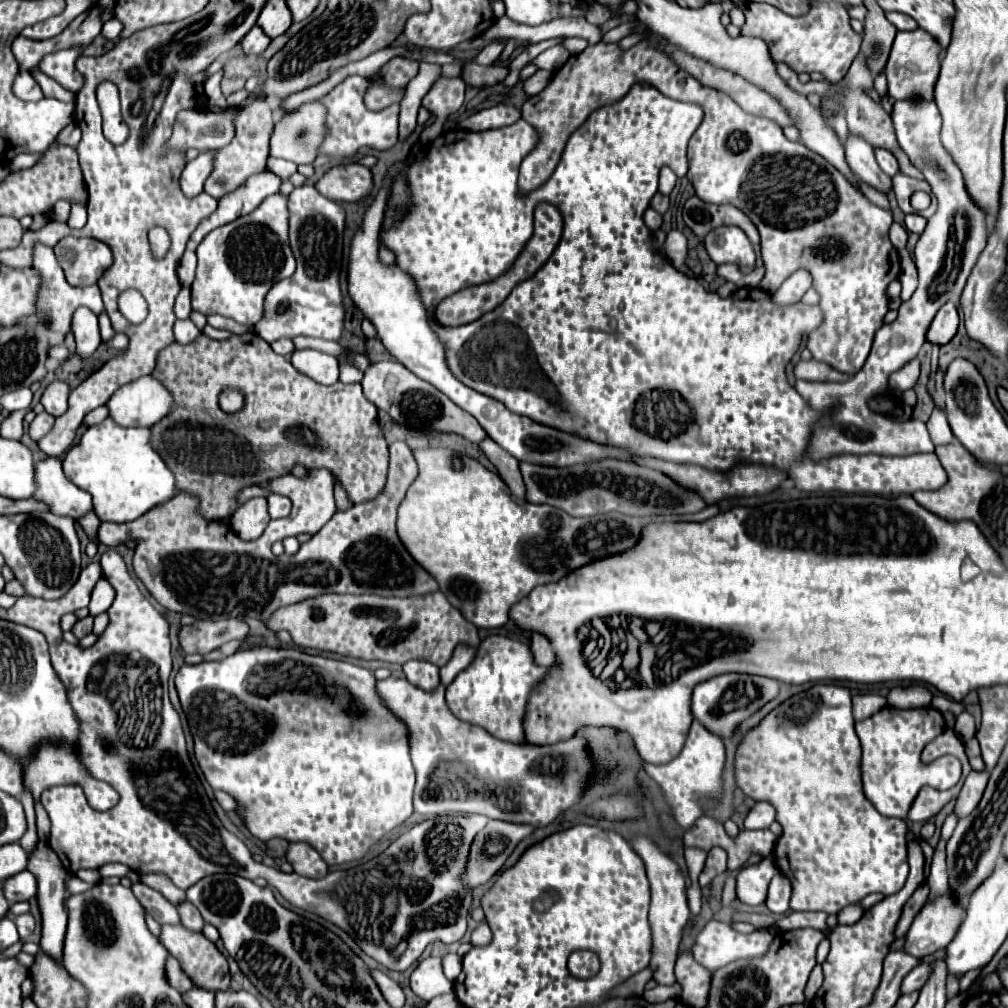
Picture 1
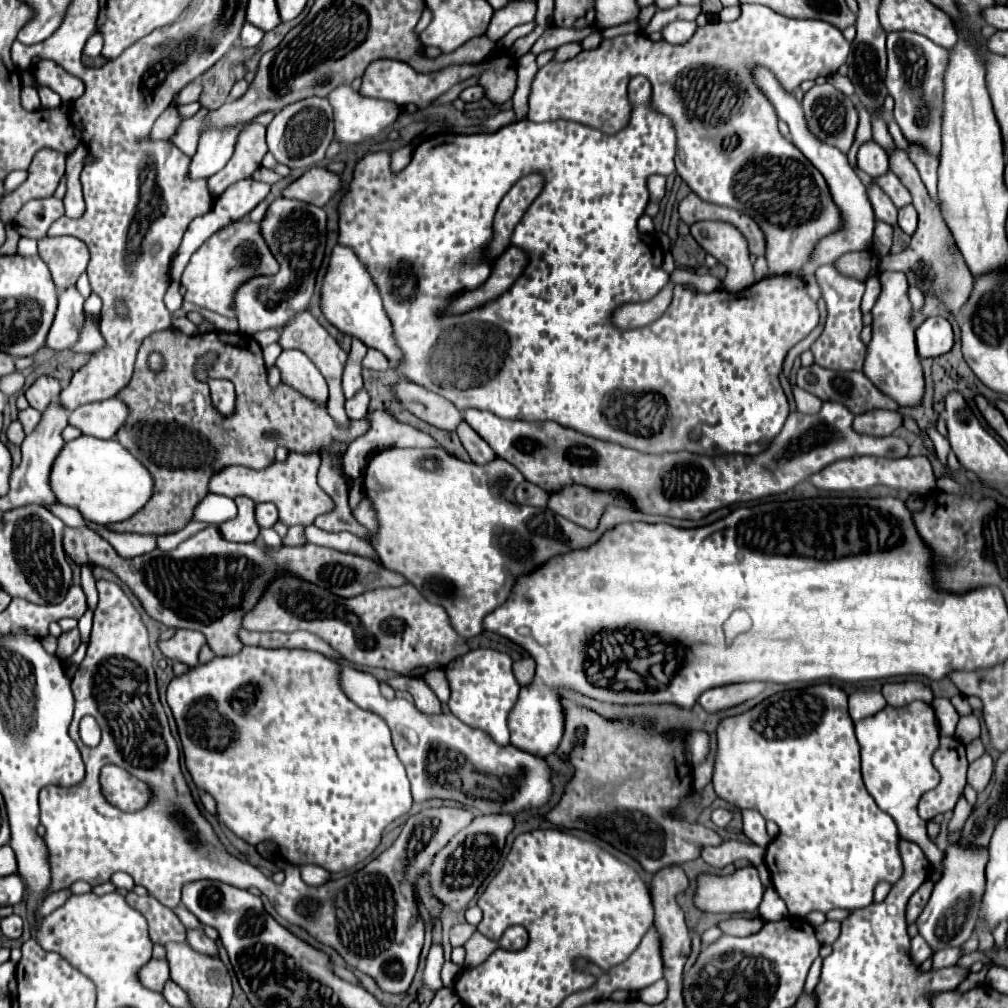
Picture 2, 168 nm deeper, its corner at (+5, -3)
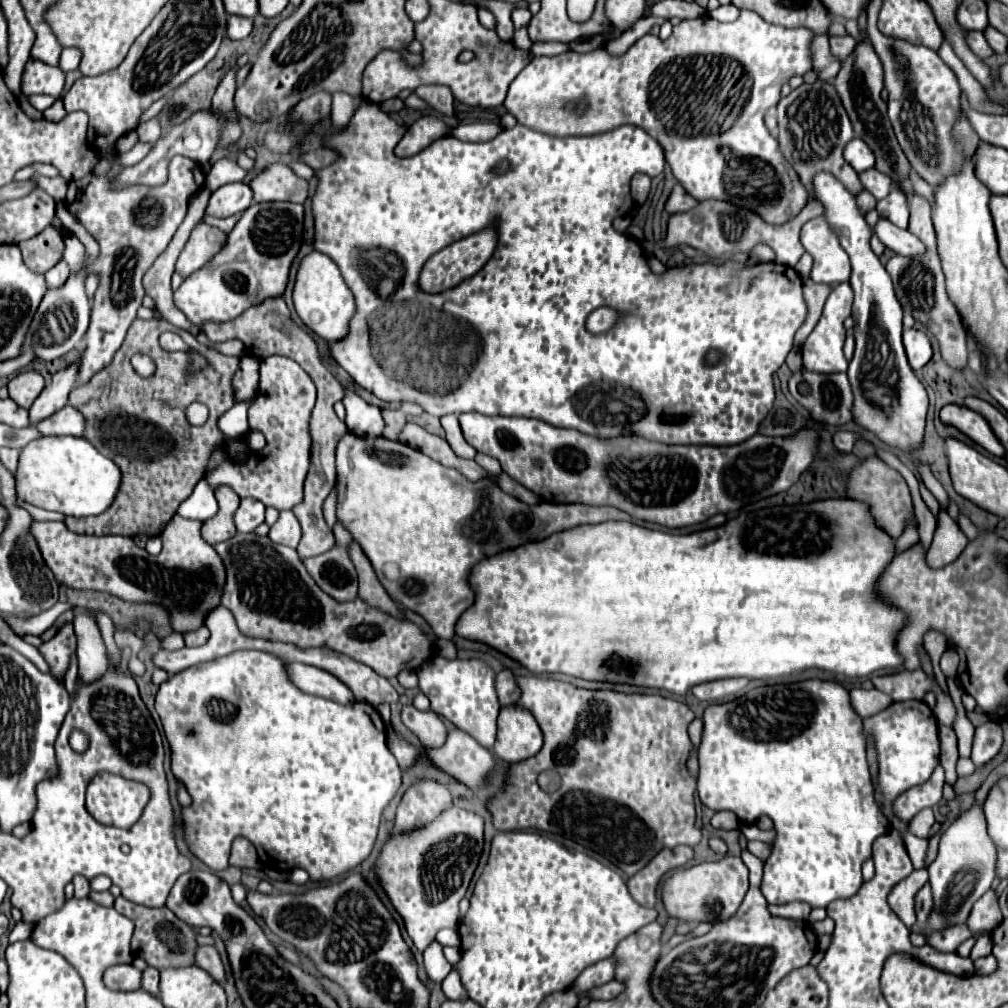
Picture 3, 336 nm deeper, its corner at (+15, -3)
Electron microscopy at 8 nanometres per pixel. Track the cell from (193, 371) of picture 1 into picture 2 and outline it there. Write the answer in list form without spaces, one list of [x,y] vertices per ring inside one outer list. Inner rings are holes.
[[[175,328],[153,332],[151,336],[147,336],[143,340],[143,344],[137,352],[133,378],[117,394],[117,398],[127,404],[129,416],[127,416],[125,424],[119,428],[119,432],[115,434],[115,438],[119,440],[119,444],[123,444],[123,448],[127,448],[151,472],[153,496],[139,512],[135,512],[135,516],[131,516],[123,522],[107,524],[107,528],[113,532],[167,534],[171,530],[181,530],[191,520],[195,506],[209,492],[207,484],[215,472],[219,472],[227,466],[247,466],[247,468],[255,468],[255,470],[267,468],[269,464],[275,462],[277,446],[283,446],[289,452],[301,452],[301,454],[307,454],[313,450],[321,452],[321,450],[329,448],[331,440],[347,440],[347,444],[349,444],[355,438],[363,436],[363,432],[367,432],[365,418],[351,420],[351,428],[347,428],[347,432],[339,432],[339,428],[335,428],[335,422],[331,420],[331,416],[327,416],[325,408],[313,404],[305,396],[299,396],[299,392],[295,392],[293,388],[279,384],[275,390],[271,390],[271,386],[267,384],[267,370],[263,364],[261,346],[251,336],[227,334],[227,332],[203,332],[203,334],[193,334],[193,336],[187,336]],[[153,350],[161,352],[165,358],[167,366],[161,374],[153,374],[151,370],[147,370],[147,354]],[[209,350],[219,352],[219,360],[213,364],[213,370],[209,370],[209,376],[211,378],[229,378],[235,384],[237,408],[233,410],[231,416],[223,416],[219,410],[215,410],[211,396],[209,396],[209,386],[205,382],[195,380],[195,376],[193,376],[193,364],[197,362],[199,356],[203,356]],[[179,386],[189,386],[189,388],[201,392],[205,398],[205,408],[171,408],[171,396],[173,396],[173,392],[179,390]]]

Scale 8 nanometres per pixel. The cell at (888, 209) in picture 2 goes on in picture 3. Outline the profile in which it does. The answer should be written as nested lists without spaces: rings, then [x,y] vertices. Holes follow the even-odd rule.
[[[879,218],[875,224],[875,234],[879,236],[879,240],[891,248],[897,254],[905,254],[905,256],[915,256],[919,252],[925,250],[925,246],[921,244],[921,240],[917,236],[913,236],[909,230],[901,230],[895,224],[891,224],[885,218]]]

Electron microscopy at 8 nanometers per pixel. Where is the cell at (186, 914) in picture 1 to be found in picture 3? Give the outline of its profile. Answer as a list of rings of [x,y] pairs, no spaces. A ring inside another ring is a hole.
[[[197,946],[197,956],[195,956],[195,964],[203,970],[207,970],[217,982],[223,982],[225,978],[225,968],[223,962],[217,954],[217,950],[213,946]]]

